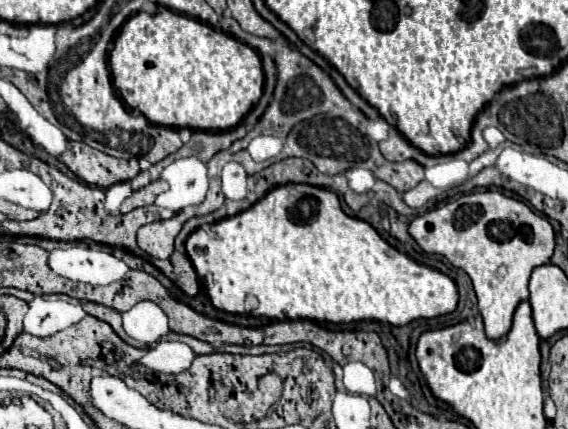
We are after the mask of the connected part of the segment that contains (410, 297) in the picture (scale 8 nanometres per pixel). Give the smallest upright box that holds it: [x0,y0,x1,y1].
[186,184,458,326]

